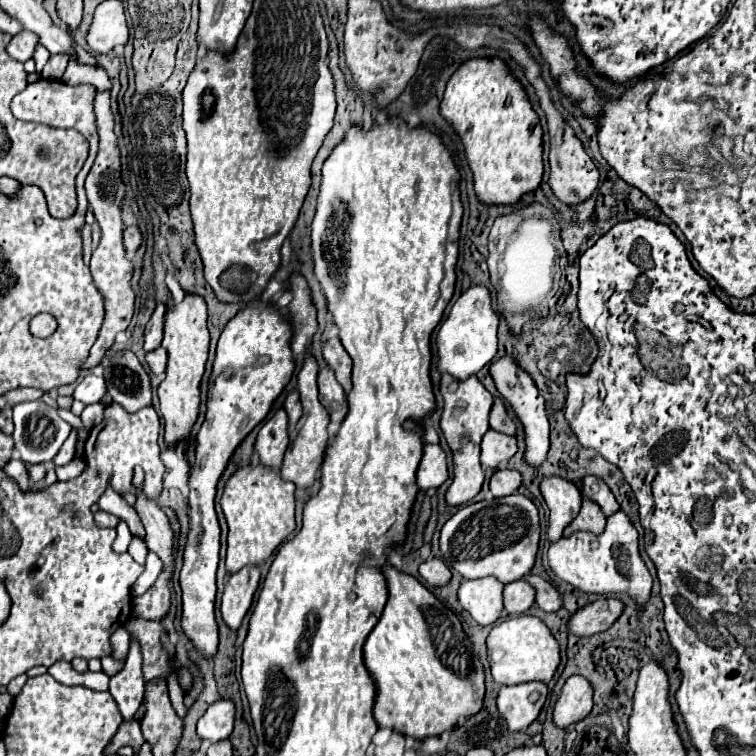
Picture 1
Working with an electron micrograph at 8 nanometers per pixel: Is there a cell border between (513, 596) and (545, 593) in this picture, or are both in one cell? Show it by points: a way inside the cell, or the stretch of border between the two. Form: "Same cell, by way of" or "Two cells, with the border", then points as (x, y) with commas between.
Two cells, with the border (525, 578), (525, 580), (536, 590), (535, 604)

